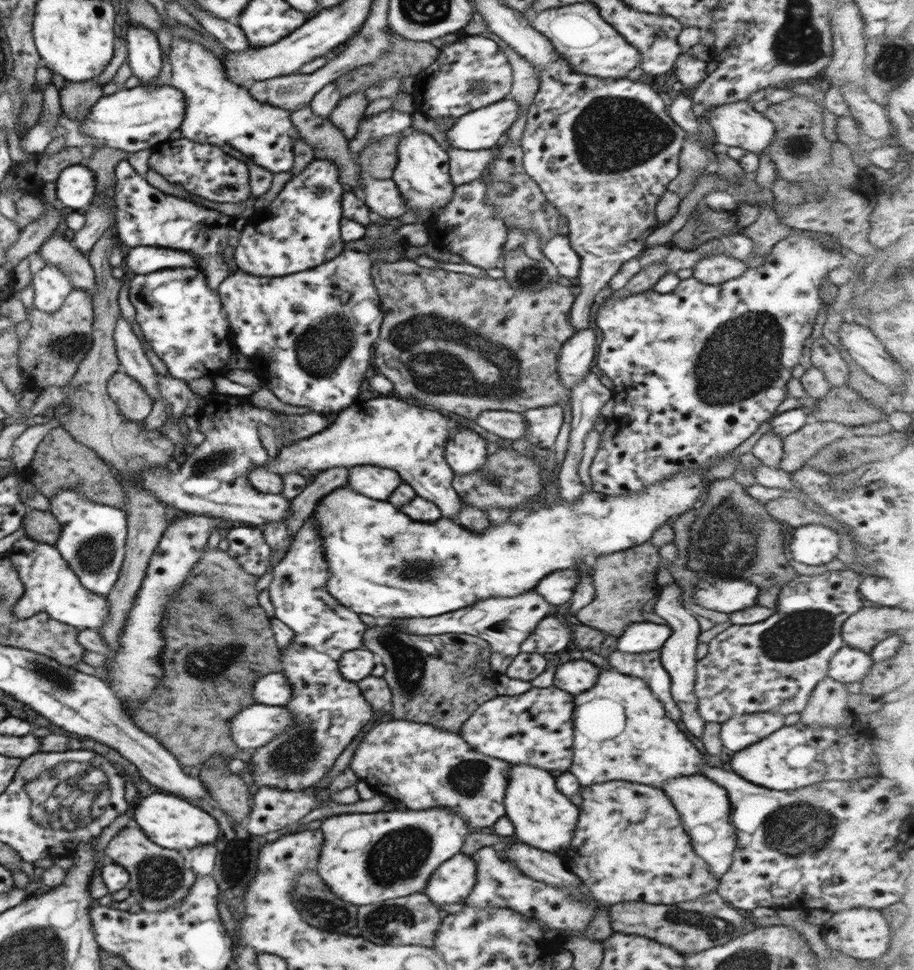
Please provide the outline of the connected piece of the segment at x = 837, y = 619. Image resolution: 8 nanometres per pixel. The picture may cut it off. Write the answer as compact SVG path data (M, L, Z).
M834 570L816 575L799 575L785 583L778 595L775 613L765 621L754 624L734 624L719 632L706 645L708 653L697 660L694 694L698 699L698 713L706 723L724 723L734 716L756 712L801 714L810 693L827 676L829 662L835 652L845 645L841 637L843 622L862 608L858 596L863 575L850 570Z

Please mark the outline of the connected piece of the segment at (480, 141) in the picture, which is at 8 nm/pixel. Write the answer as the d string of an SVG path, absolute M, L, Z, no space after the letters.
M512 98L463 114L447 131L448 142L460 150L497 149L500 136L518 120L521 106Z

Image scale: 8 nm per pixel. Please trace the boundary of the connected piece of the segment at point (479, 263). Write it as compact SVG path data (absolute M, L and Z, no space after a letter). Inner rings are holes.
M479 179L455 186L452 200L441 208L437 231L442 234L446 248L450 254L457 254L464 259L464 263L481 269L498 267L498 262L503 259L504 245L508 239L508 228L504 221L495 213L497 208L486 200L486 184Z

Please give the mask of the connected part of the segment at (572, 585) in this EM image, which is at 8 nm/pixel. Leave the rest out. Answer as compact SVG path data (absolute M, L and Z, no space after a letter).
M555 570L540 580L534 589L536 589L538 594L541 594L554 609L572 598L579 580L581 580L579 570Z

